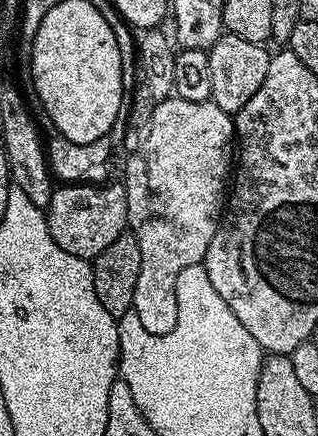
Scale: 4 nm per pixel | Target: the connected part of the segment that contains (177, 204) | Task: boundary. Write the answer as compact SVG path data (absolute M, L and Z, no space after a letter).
M172 95L171 99L156 103L141 150L126 157L127 173L121 177L121 183L127 191L127 222L130 235L135 236L137 246L141 246L141 274L137 274L137 290L133 290L131 307L149 334L169 334L173 326L177 326L177 278L188 266L202 264L209 242L213 242L213 234L217 234L229 192L234 140L232 113L221 110L221 106L210 99L189 102Z

